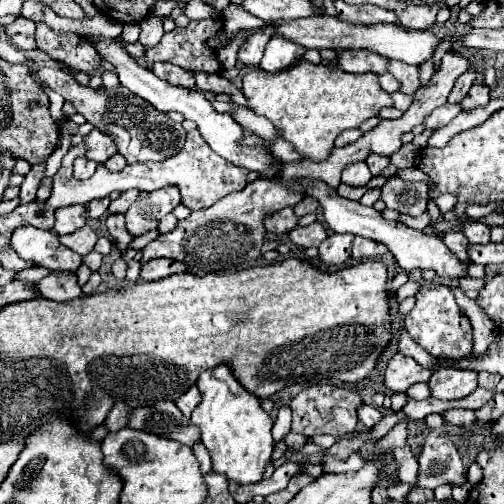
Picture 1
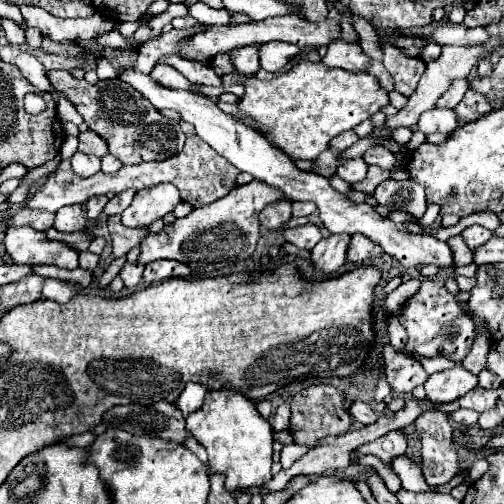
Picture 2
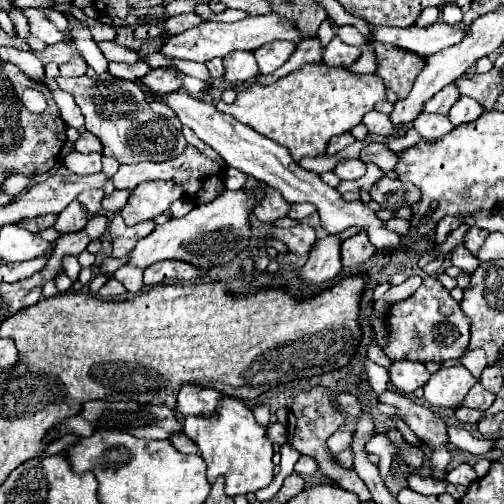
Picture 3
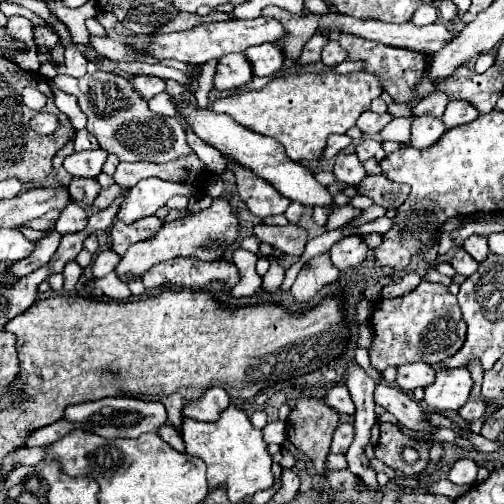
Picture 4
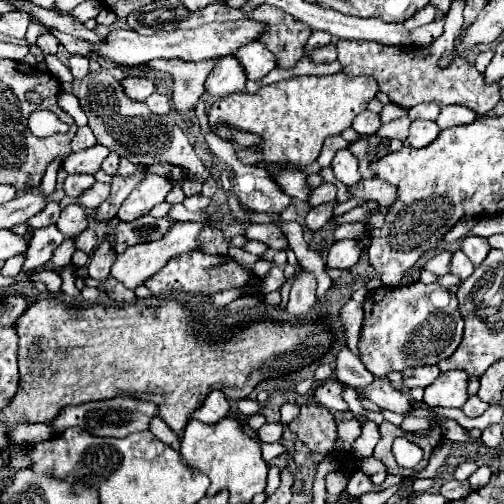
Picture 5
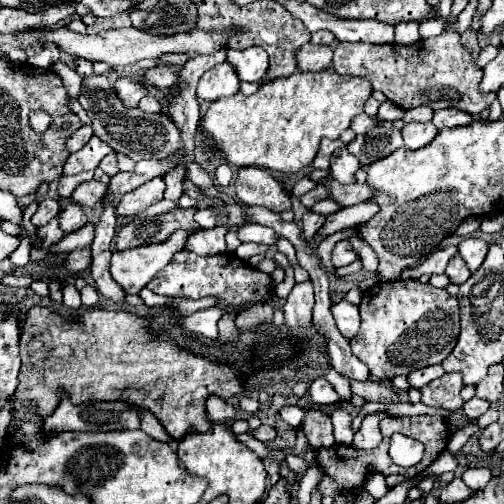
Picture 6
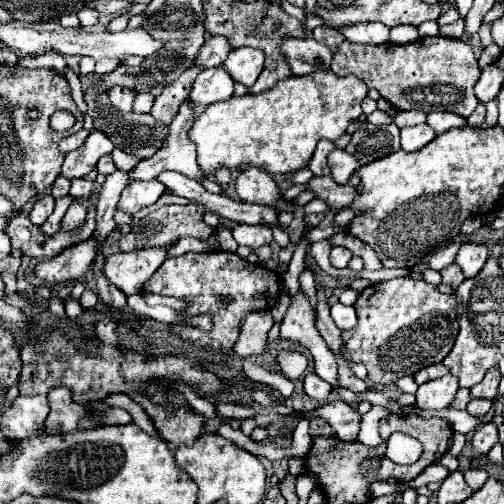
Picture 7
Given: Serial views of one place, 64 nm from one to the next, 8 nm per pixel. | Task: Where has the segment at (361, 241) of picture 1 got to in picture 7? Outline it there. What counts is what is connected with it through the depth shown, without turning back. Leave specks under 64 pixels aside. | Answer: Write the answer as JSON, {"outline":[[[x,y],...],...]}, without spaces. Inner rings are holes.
{"outline":[[[334,246],[332,252],[330,252],[330,262],[336,268],[346,268],[350,258],[352,258],[352,252],[348,248],[344,248],[344,246]]]}

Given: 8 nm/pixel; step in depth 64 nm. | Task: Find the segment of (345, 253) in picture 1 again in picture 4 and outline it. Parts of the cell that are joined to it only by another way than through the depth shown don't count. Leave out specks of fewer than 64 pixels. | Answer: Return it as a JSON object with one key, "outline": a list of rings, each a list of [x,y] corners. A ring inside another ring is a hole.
{"outline":[[[324,252],[312,260],[308,260],[302,270],[298,272],[298,278],[292,286],[292,294],[298,302],[308,302],[322,286],[334,282],[338,278],[338,268],[330,260],[330,252]]]}

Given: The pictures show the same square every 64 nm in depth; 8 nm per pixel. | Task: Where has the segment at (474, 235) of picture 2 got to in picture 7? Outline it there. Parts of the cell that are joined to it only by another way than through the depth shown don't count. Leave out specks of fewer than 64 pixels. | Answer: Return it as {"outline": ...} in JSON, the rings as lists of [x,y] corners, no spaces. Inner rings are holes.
{"outline":[[[464,242],[458,250],[458,256],[456,256],[456,264],[460,264],[460,268],[464,270],[464,276],[466,278],[472,278],[476,276],[486,258],[488,258],[488,246],[486,244],[476,244],[476,242]]]}

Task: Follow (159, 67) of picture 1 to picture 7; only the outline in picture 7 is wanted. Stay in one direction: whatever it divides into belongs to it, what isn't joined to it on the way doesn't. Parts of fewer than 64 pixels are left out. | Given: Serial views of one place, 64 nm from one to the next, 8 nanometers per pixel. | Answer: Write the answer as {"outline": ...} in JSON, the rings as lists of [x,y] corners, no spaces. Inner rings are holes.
{"outline":[[[114,86],[110,92],[110,100],[112,104],[116,104],[116,108],[120,108],[122,112],[130,112],[132,104],[136,98],[136,90],[126,88],[126,86]]]}

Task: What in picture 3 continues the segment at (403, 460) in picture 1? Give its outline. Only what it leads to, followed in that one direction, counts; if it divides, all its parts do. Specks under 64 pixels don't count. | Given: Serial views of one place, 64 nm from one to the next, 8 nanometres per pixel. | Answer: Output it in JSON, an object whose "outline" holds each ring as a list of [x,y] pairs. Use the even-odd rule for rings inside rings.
{"outline":[[[408,472],[406,482],[408,482],[408,488],[410,488],[410,490],[420,492],[420,494],[440,494],[440,492],[448,492],[448,494],[452,494],[456,500],[460,500],[460,498],[466,494],[466,486],[454,486],[454,484],[450,484],[450,482],[436,482],[436,480],[430,480],[430,478],[426,478],[426,476],[420,476],[418,472]]]}

